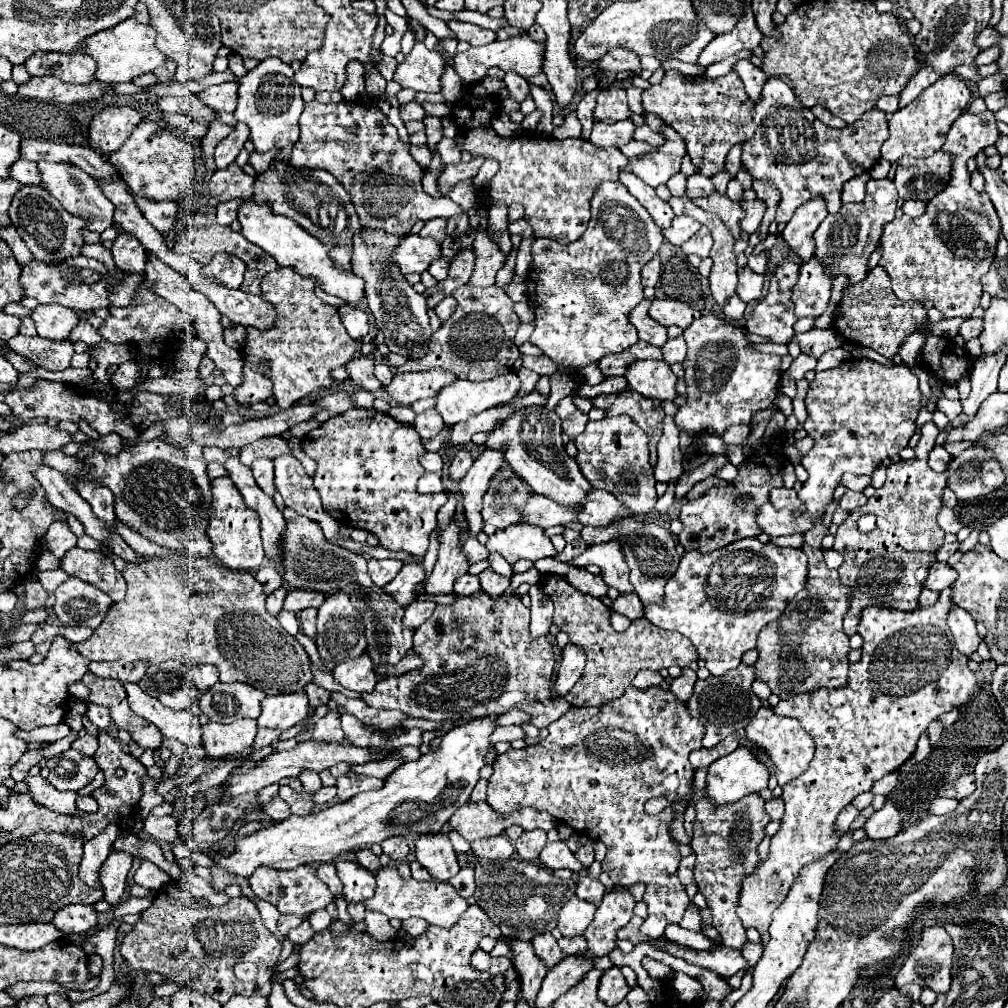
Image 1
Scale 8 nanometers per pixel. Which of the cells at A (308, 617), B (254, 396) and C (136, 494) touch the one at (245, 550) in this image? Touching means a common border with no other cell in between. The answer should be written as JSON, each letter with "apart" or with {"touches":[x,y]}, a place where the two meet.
{"A":"apart","B":"apart","C":{"touches":[208,520]}}

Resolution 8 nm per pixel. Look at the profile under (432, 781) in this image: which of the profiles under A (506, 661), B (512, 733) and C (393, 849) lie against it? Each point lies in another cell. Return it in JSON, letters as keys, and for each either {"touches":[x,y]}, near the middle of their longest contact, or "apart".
{"A":{"touches":[490,713]},"B":{"touches":[491,735]},"C":{"touches":[396,835]}}

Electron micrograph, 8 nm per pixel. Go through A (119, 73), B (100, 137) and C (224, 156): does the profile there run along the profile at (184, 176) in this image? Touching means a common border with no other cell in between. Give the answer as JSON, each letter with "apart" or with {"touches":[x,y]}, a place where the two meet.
{"A":"apart","B":{"touches":[126,138]},"C":"apart"}

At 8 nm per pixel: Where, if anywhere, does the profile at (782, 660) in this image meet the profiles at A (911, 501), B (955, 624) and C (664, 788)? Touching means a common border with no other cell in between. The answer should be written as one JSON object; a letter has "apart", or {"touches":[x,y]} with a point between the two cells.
{"A":{"touches":[849,603]},"B":"apart","C":"apart"}

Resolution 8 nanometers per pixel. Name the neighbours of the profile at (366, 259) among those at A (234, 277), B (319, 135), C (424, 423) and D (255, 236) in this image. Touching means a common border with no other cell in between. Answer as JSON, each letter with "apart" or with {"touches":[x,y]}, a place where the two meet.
{"A":"apart","B":{"touches":[370,227]},"C":"apart","D":{"touches":[363,280]}}

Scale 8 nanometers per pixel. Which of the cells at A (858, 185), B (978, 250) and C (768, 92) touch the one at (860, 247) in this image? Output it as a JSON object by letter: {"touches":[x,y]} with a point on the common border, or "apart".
{"A":{"touches":[864,196]},"B":{"touches":[882,230]},"C":{"touches":[837,211]}}

